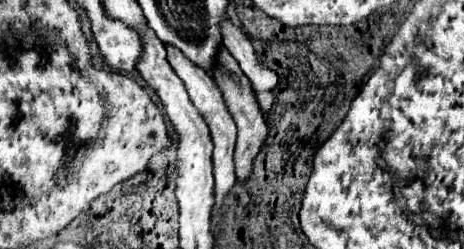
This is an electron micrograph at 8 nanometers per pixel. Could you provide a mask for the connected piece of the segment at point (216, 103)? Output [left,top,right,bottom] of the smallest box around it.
[164,44,236,220]

